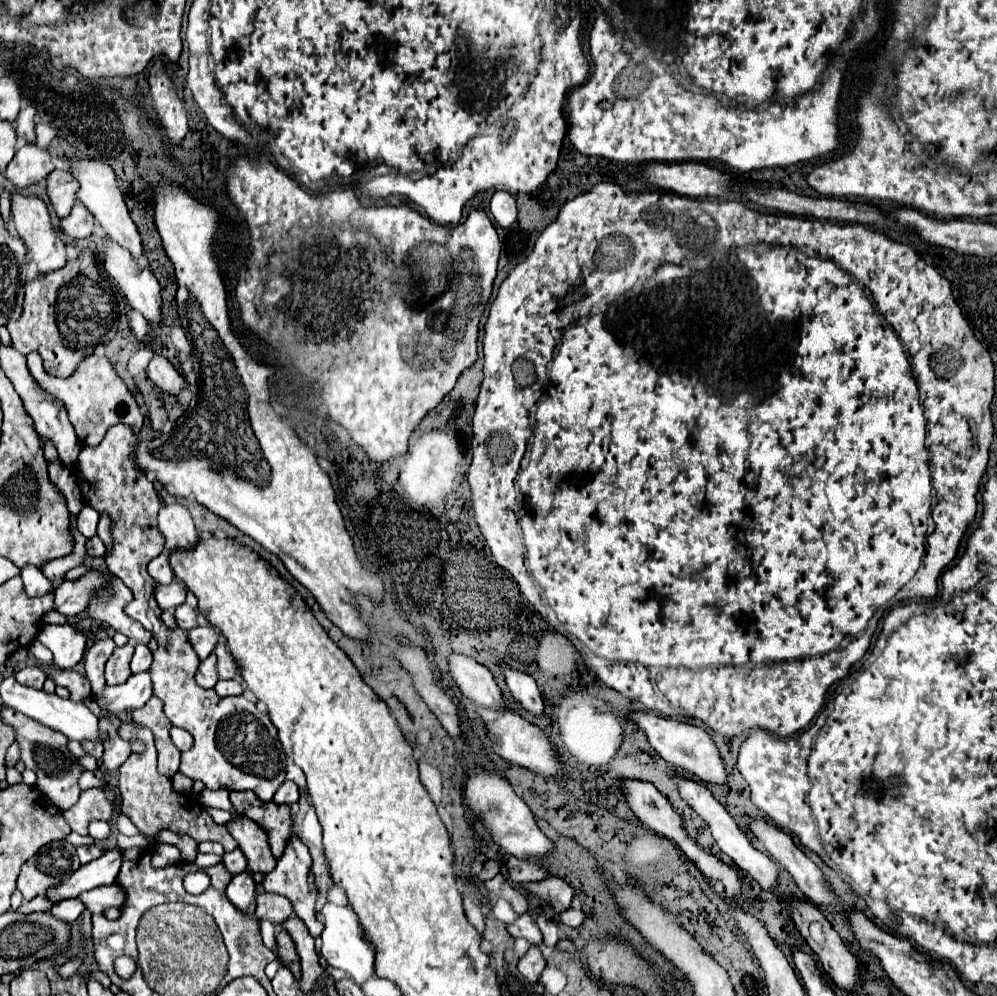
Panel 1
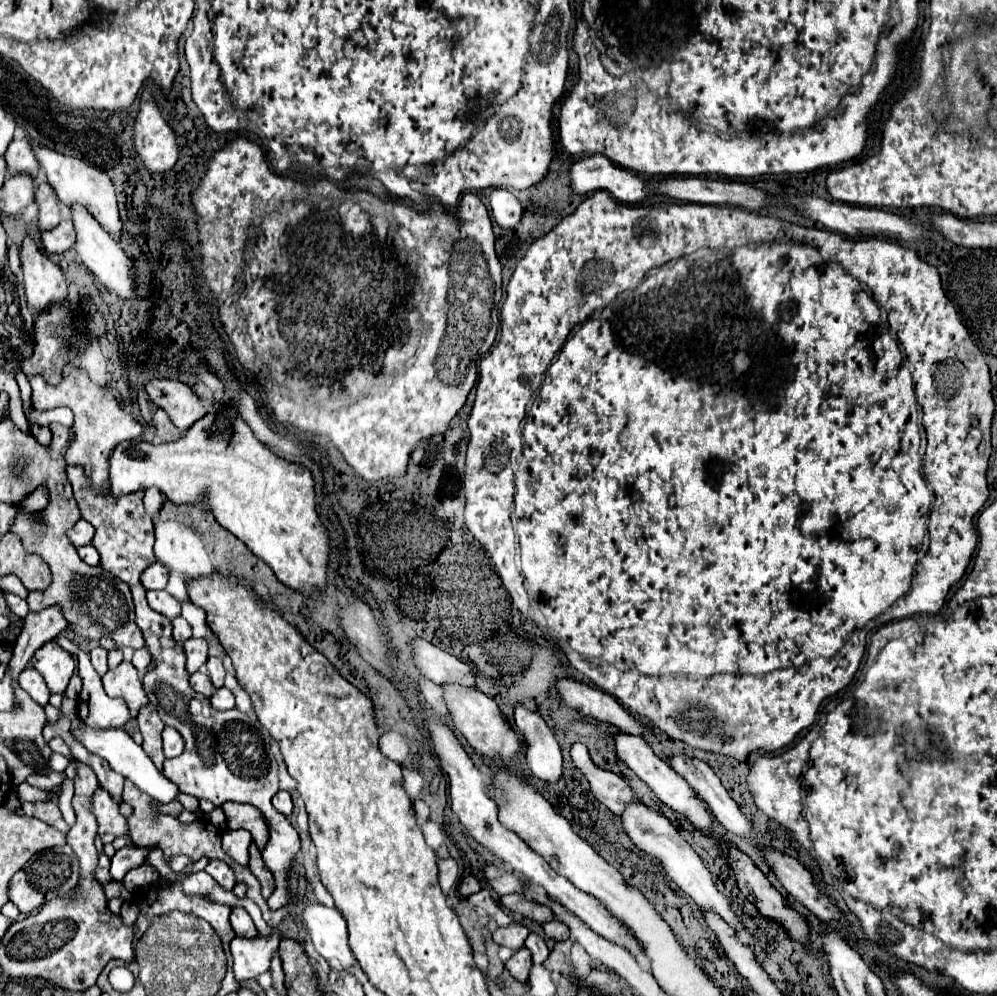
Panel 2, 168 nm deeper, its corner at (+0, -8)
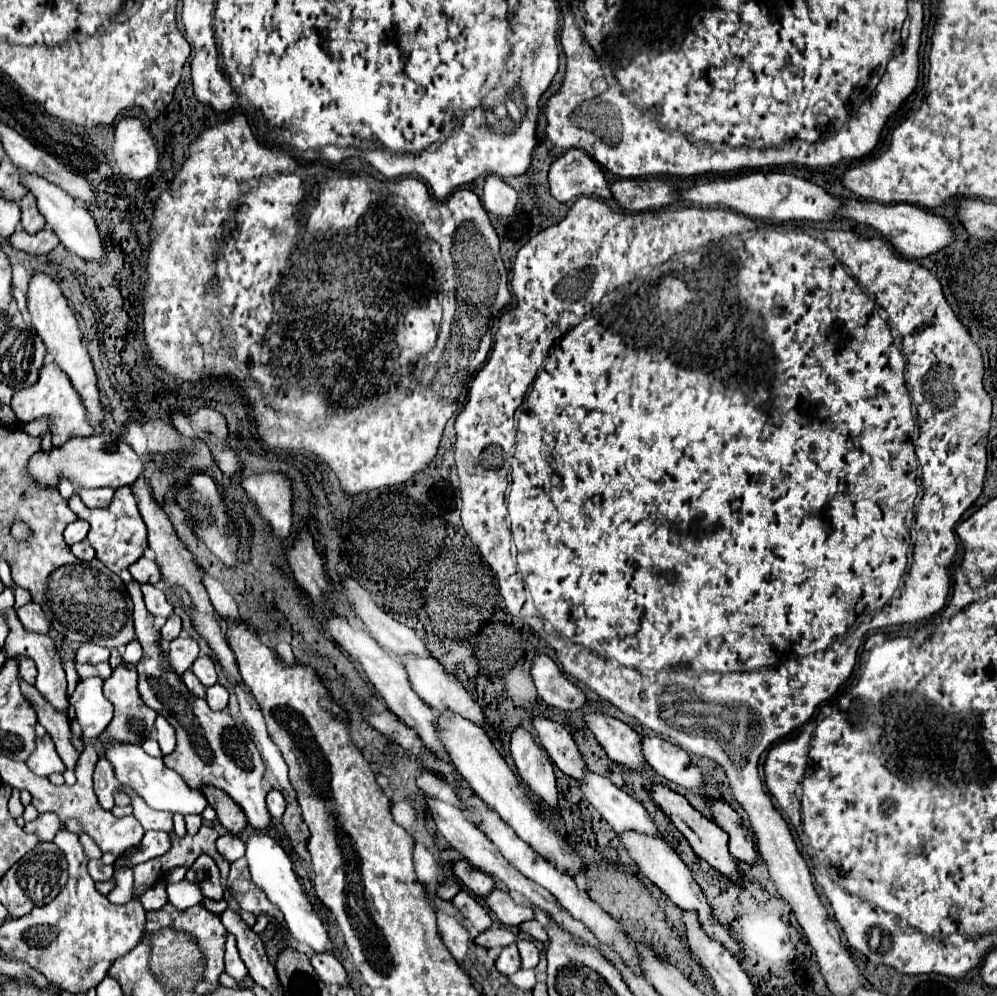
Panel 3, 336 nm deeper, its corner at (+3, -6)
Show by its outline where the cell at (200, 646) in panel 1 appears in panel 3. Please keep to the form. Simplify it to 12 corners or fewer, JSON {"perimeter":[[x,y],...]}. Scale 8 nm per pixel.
{"perimeter":[[193,638],[169,644],[169,662],[177,674],[189,670],[199,656]]}

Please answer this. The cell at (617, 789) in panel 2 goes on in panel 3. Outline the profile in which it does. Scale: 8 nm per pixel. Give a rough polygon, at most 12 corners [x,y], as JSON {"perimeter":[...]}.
{"perimeter":[[533,718],[539,744],[563,774],[583,782],[585,758],[561,724]]}

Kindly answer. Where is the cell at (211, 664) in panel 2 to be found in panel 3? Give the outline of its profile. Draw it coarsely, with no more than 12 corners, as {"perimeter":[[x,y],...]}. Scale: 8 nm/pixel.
{"perimeter":[[199,656],[193,674],[203,686],[217,684],[215,662],[209,656]]}

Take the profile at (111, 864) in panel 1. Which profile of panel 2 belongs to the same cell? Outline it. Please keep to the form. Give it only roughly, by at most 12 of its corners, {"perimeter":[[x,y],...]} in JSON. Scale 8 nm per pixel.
{"perimeter":[[124,846],[112,858],[112,878],[142,866],[152,848]]}

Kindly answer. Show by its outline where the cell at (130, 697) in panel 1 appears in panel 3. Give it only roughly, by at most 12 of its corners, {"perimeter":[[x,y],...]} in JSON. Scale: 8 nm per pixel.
{"perimeter":[[101,678],[81,680],[69,698],[71,730],[93,740],[113,704]]}

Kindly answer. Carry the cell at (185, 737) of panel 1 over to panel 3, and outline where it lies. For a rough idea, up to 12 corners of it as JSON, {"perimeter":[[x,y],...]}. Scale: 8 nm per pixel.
{"perimeter":[[157,716],[157,742],[161,752],[175,750],[175,730],[165,718]]}

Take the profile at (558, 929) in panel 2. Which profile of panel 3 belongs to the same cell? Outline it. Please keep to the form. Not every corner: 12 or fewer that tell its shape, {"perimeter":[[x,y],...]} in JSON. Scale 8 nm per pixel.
{"perimeter":[[529,920],[521,924],[521,930],[531,938],[549,942],[547,930],[537,922]]}

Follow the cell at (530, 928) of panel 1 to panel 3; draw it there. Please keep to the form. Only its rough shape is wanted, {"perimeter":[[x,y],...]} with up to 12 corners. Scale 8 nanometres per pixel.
{"perimeter":[[489,928],[473,942],[483,948],[509,946],[517,934],[509,928]]}

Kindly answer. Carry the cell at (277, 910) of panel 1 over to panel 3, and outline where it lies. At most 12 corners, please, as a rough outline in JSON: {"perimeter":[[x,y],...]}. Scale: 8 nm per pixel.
{"perimeter":[[231,934],[225,944],[225,972],[235,980],[247,976],[247,966],[237,946],[231,946]]}

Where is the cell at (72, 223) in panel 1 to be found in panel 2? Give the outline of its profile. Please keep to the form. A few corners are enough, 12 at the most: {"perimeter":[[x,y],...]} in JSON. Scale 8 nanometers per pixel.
{"perimeter":[[72,220],[40,232],[46,254],[66,252],[74,244]]}

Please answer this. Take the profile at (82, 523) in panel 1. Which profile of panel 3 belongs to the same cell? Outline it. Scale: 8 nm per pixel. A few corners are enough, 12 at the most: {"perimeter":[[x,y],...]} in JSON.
{"perimeter":[[75,520],[65,528],[69,546],[85,540],[89,522]]}

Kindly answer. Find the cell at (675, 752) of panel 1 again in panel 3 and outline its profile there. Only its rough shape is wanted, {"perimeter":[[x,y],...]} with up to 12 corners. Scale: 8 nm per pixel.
{"perimeter":[[535,656],[539,696],[559,710],[581,710],[585,692],[549,656]]}

